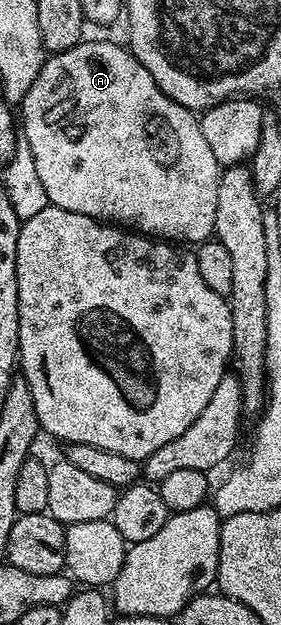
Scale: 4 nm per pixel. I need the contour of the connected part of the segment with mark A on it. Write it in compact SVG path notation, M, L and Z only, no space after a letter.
M94 39L76 44L67 51L53 52L47 58L46 64L36 73L36 81L28 89L20 104L20 131L26 134L24 145L32 149L32 157L36 161L36 173L44 184L44 193L48 193L50 206L68 209L68 213L80 213L84 217L101 219L111 225L153 237L159 241L169 241L174 245L197 245L206 242L214 235L214 222L216 221L216 193L218 192L218 177L220 164L216 157L212 157L212 149L202 132L202 124L195 112L189 111L184 105L172 101L152 81L152 73L140 65L136 56L130 54L125 46L118 43L109 43L106 39Z

